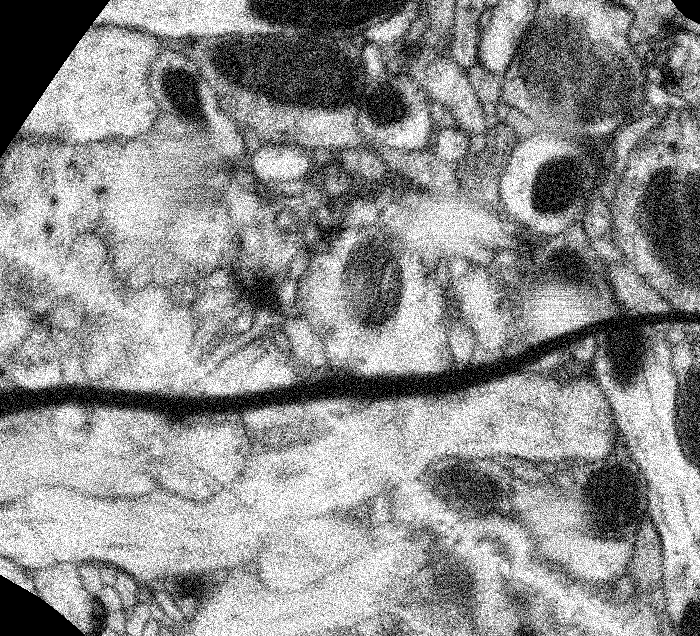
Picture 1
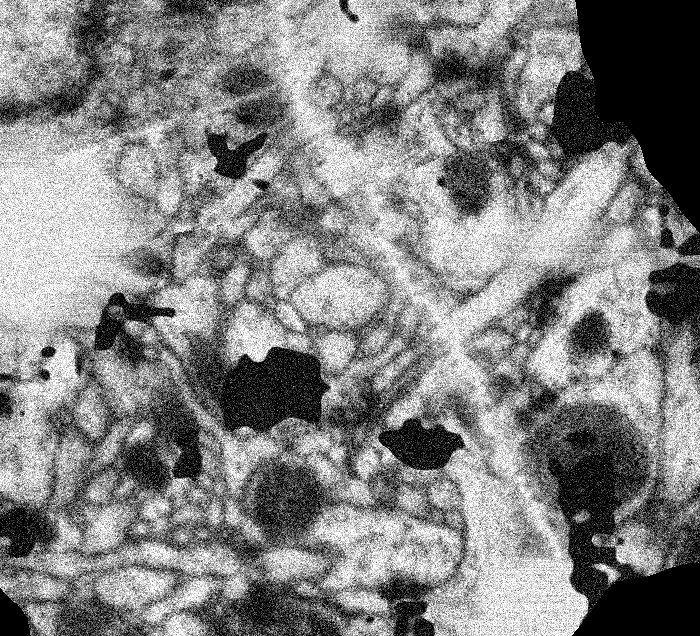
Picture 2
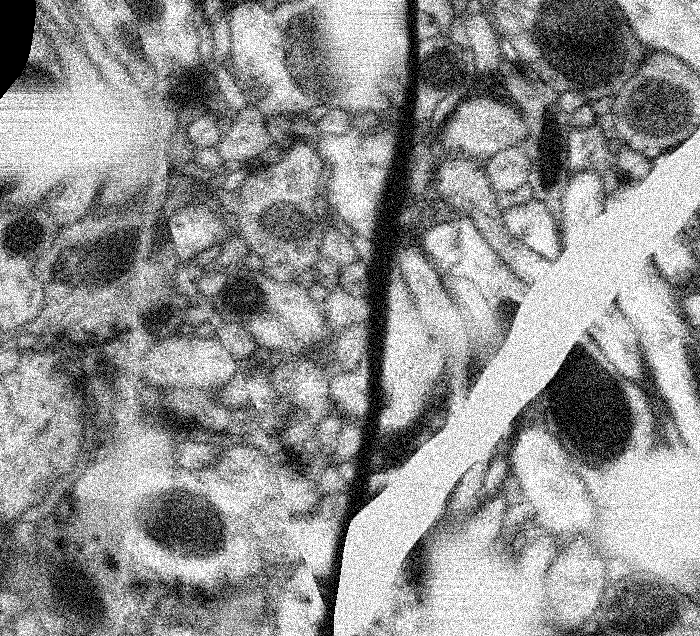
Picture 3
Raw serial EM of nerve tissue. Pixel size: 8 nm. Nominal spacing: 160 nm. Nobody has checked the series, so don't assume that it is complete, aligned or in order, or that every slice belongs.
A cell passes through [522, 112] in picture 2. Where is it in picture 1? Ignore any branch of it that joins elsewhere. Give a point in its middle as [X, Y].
[83, 264]

